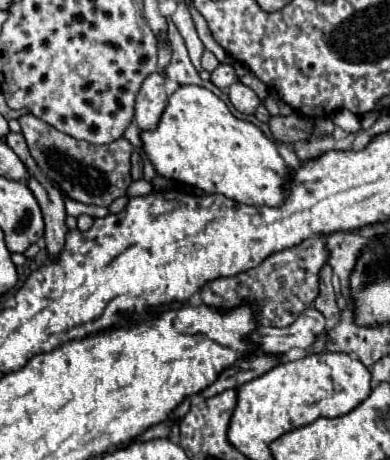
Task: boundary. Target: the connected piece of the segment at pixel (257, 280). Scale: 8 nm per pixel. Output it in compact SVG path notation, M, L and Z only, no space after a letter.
M318 236L308 238L298 246L268 256L268 260L264 260L260 268L252 268L252 272L240 272L240 276L230 276L206 284L200 290L202 302L208 306L216 306L220 310L230 310L242 300L250 300L260 304L260 312L256 314L260 326L288 326L318 296L320 270L324 264L328 264L328 258L330 252L324 240Z

